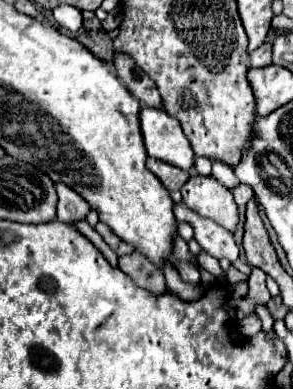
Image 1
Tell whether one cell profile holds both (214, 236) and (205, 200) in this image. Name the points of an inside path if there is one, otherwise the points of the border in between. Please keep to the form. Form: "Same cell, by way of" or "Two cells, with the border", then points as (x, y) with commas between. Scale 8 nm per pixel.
Two cells, with the border (182, 203), (199, 216), (210, 218), (219, 226), (225, 228), (225, 230), (233, 233)

